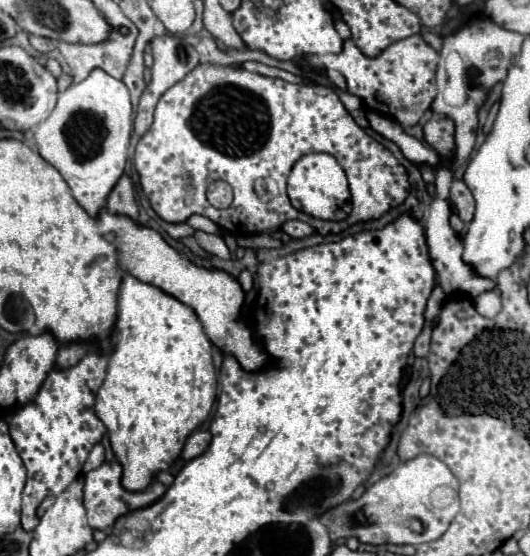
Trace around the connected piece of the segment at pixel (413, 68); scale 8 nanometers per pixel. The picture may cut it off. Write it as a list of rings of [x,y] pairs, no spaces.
[[[411,35],[395,45],[387,47],[377,57],[365,57],[353,39],[343,43],[343,51],[337,55],[325,55],[321,59],[323,67],[333,67],[347,79],[347,93],[357,95],[369,111],[377,111],[401,127],[409,129],[421,121],[425,111],[435,99],[435,67],[439,53],[425,43],[421,35]]]

